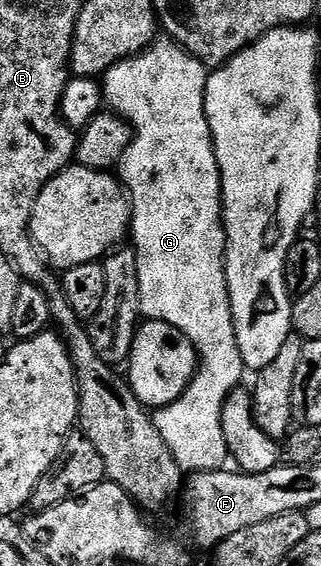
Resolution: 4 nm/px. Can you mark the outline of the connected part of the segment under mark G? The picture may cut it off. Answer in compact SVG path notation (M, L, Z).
M161 36L152 44L145 47L139 54L134 54L131 58L125 58L121 62L115 63L110 70L106 70L103 75L103 98L108 109L125 119L133 128L133 138L129 141L127 152L123 152L119 163L119 181L127 191L127 197L131 207L131 249L137 256L137 275L139 276L139 310L146 319L160 318L162 322L172 326L180 326L181 331L191 340L191 344L196 349L198 355L198 368L180 397L167 406L160 407L153 415L153 426L162 436L173 458L180 464L183 472L191 474L201 473L209 470L222 469L229 460L229 450L221 429L222 408L226 398L231 391L236 389L242 380L237 376L237 361L241 359L238 351L238 341L235 339L235 324L231 316L231 300L229 299L229 289L225 279L225 223L221 221L221 173L219 164L215 160L215 148L213 147L213 137L211 128L207 124L205 115L205 89L210 71L204 62L200 62L194 54L189 53L183 46L178 46L172 38Z

